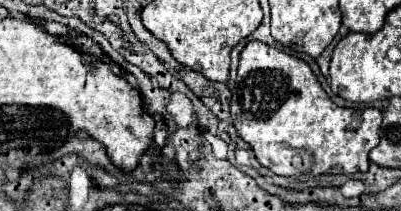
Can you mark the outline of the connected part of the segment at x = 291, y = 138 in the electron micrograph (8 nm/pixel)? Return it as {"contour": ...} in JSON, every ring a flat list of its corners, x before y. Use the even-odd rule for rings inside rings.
{"contour":[[249,41,239,59,239,73,231,99,231,119,239,137,253,149,257,161,275,175,355,175,369,169,369,151,379,143,381,111,375,107,337,107,303,59,287,55,261,41]]}

